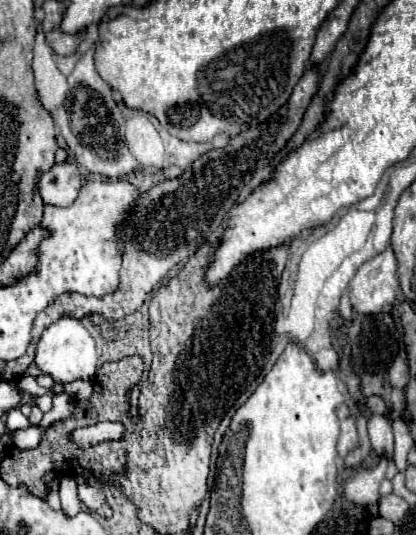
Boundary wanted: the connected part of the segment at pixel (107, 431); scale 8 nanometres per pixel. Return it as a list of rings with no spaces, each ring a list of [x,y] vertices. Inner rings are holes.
[[[97,423],[91,427],[81,427],[69,433],[69,441],[81,449],[93,447],[103,441],[119,441],[125,433],[125,427],[121,423]]]

